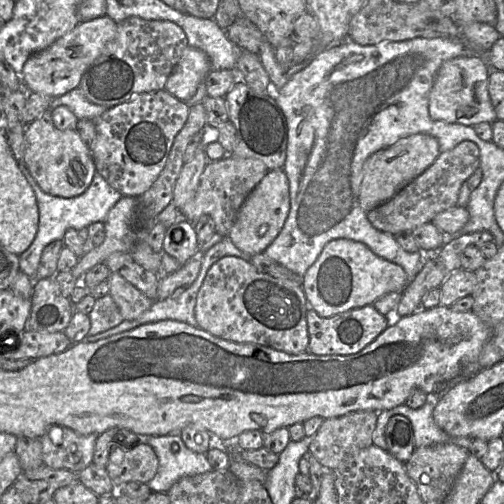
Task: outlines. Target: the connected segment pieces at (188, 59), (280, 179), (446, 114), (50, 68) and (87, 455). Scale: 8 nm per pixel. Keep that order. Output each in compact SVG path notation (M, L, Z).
M188 45L169 75L165 90L181 101L188 101L195 95L199 84L205 81L211 70L207 54Z
M284 170L268 171L241 205L228 237L250 256L263 253L282 230L289 210L289 183Z
M462 55L446 60L438 69L429 93L429 115L446 123L475 126L497 120L495 109L488 93L488 78L492 68L484 57Z
M105 15L87 22L80 22L75 28L58 38L44 50L33 54L25 62L22 79L30 92L56 98L77 88L87 68L101 55L106 45L114 38L117 23Z
M58 424L49 426L40 438L44 465L79 473L93 464L97 437L97 434L81 435Z

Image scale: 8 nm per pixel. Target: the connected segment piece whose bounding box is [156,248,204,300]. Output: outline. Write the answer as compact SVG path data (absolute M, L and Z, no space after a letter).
M199 250L179 270L169 275L159 276L156 300L165 300L185 291L196 280L204 253Z

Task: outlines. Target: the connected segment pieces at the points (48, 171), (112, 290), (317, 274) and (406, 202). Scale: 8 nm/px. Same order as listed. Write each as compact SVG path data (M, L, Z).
M47 109L26 126L24 140L24 164L45 193L72 198L86 191L96 173L96 167L90 148L76 130L57 129L52 121L52 111Z
M111 273L106 281L109 284L109 294L126 321L140 317L154 302L119 274Z
M344 238L331 240L324 246L301 284L310 308L322 318L372 305L391 292L402 293L407 285L408 277L400 265L378 257L361 242Z
M463 141L453 149L440 153L434 163L420 176L404 187L396 196L367 213L367 219L379 231L392 234L412 232L415 228L431 223L440 212L457 205L461 186L480 164L477 145Z

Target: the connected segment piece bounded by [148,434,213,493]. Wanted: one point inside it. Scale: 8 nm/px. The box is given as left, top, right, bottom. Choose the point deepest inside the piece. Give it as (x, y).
(172, 467)

